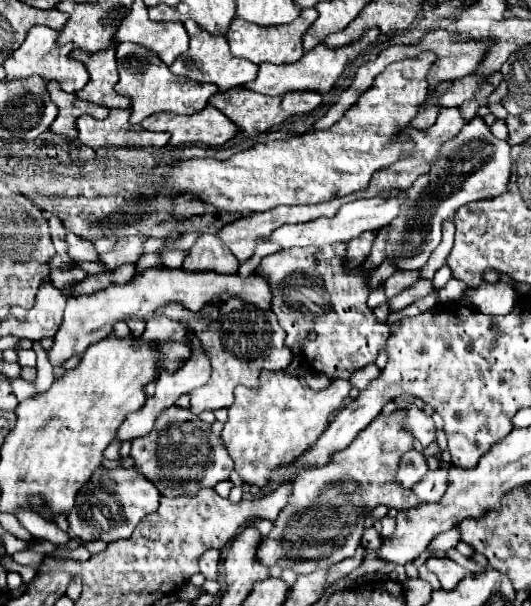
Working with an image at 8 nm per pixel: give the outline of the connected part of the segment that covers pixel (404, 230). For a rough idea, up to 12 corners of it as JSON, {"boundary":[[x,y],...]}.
{"boundary":[[474,117],[408,189],[386,259],[424,267],[458,207],[506,193],[510,145]]}

